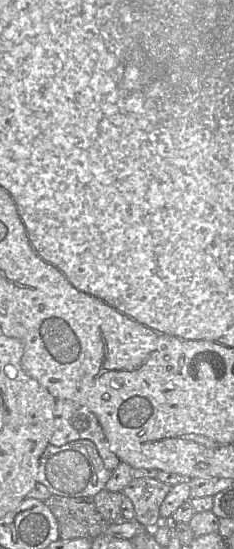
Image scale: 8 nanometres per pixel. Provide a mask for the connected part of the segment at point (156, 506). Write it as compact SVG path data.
M133 478L122 493L134 505L134 519L147 529L153 529L161 522L160 506L171 488L172 486L156 478Z

